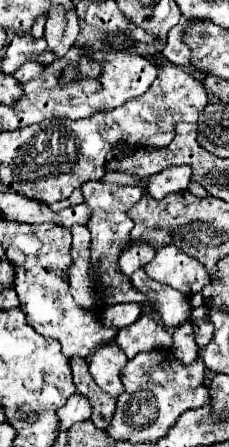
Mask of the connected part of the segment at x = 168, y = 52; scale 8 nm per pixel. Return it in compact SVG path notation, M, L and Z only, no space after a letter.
M193 18L183 20L183 24L175 26L175 30L171 30L171 34L167 36L167 46L163 50L163 56L179 66L191 66L191 50L189 46L183 42L183 30L187 30L187 26L195 22Z

